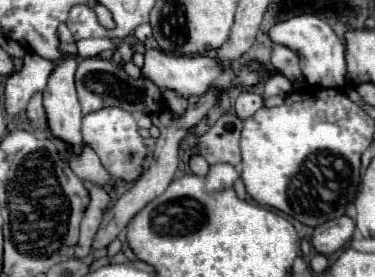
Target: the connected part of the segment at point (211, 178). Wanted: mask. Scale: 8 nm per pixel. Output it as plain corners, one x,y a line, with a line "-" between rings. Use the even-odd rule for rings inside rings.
215,163
209,167
209,173
205,175
205,189
207,191
223,191
227,187
233,187
233,183
239,179
239,173
229,163

